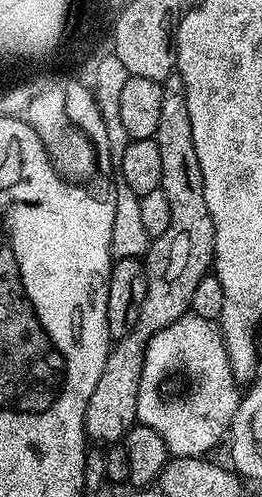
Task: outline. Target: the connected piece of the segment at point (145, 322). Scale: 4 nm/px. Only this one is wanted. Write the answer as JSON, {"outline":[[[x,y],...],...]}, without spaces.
{"outline":[[[173,72],[161,82],[163,98],[160,106],[159,129],[153,139],[160,147],[160,167],[162,183],[160,188],[168,195],[168,203],[172,207],[172,223],[168,223],[168,231],[162,237],[153,238],[146,250],[144,264],[148,279],[148,295],[144,295],[144,307],[140,307],[140,319],[136,319],[136,327],[119,341],[114,341],[110,354],[106,356],[104,371],[100,371],[100,383],[92,391],[92,399],[88,399],[88,407],[84,411],[84,427],[86,436],[99,446],[109,447],[121,442],[126,432],[138,421],[136,399],[140,395],[140,375],[144,371],[144,355],[150,344],[152,335],[168,323],[176,323],[176,319],[190,312],[192,291],[196,291],[196,283],[208,276],[214,260],[214,220],[208,211],[208,203],[204,203],[204,175],[200,171],[200,159],[196,159],[196,147],[192,143],[192,119],[188,119],[188,103],[186,102],[186,84],[177,72]]]}

